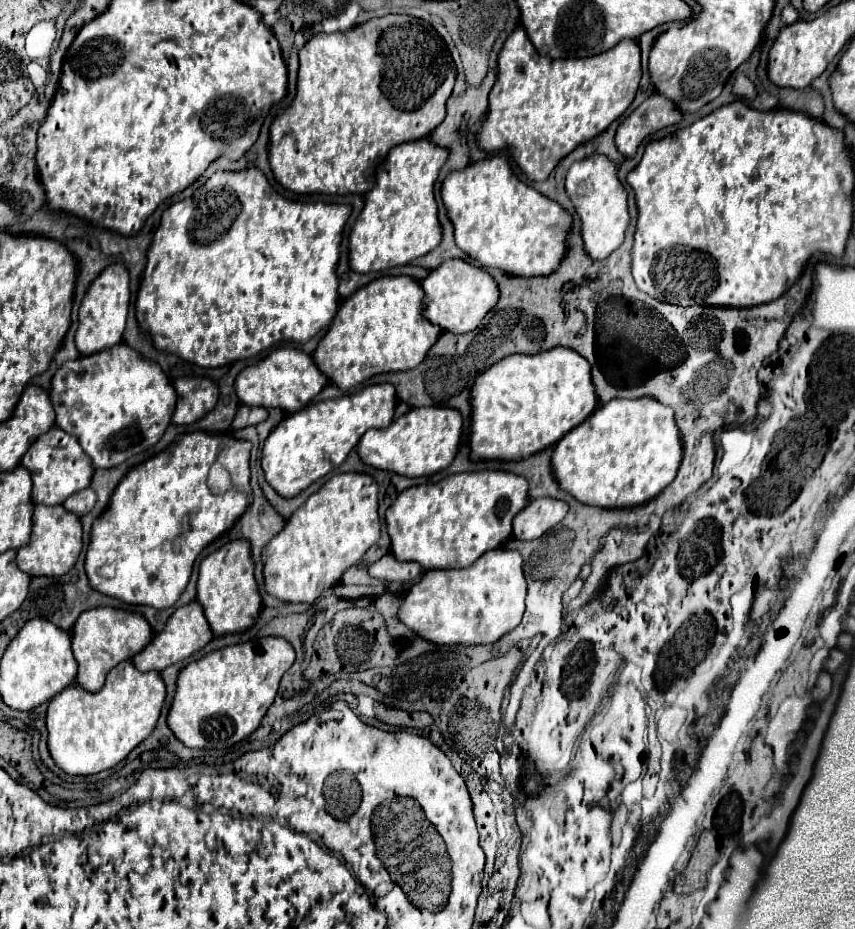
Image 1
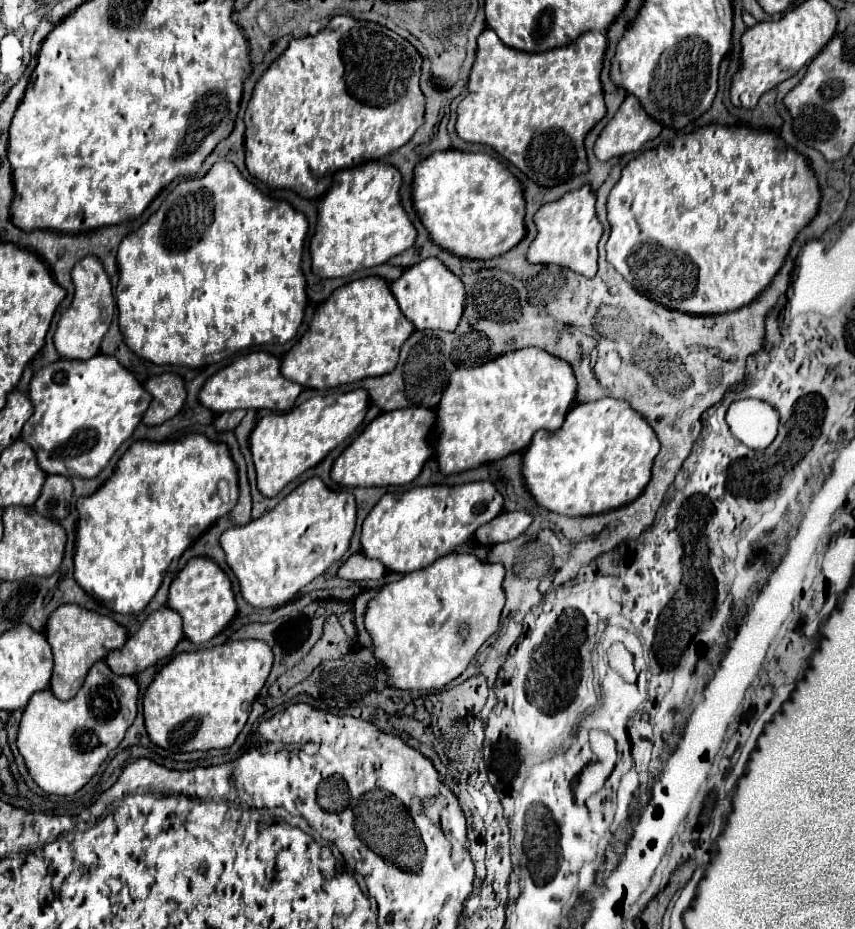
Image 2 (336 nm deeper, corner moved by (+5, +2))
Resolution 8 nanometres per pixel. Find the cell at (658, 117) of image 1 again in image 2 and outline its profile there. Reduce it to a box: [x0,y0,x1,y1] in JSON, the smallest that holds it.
[595,96,663,162]

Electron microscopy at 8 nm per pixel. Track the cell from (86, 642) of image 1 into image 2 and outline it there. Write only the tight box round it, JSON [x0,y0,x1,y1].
[45,604,127,700]

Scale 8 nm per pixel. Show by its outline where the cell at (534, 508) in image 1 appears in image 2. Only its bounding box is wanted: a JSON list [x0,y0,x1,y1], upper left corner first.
[475,512,531,546]

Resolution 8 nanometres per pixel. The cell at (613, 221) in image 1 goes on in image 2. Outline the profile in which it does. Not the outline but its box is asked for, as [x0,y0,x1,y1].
[527,186,603,278]

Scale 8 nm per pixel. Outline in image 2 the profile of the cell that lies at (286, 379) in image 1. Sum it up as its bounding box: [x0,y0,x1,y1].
[197,352,301,414]

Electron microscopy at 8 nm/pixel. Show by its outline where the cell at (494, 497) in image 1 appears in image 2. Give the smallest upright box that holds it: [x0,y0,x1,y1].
[361,480,503,574]

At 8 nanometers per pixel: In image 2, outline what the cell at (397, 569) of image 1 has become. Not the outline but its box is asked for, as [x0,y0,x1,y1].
[337,554,383,580]

